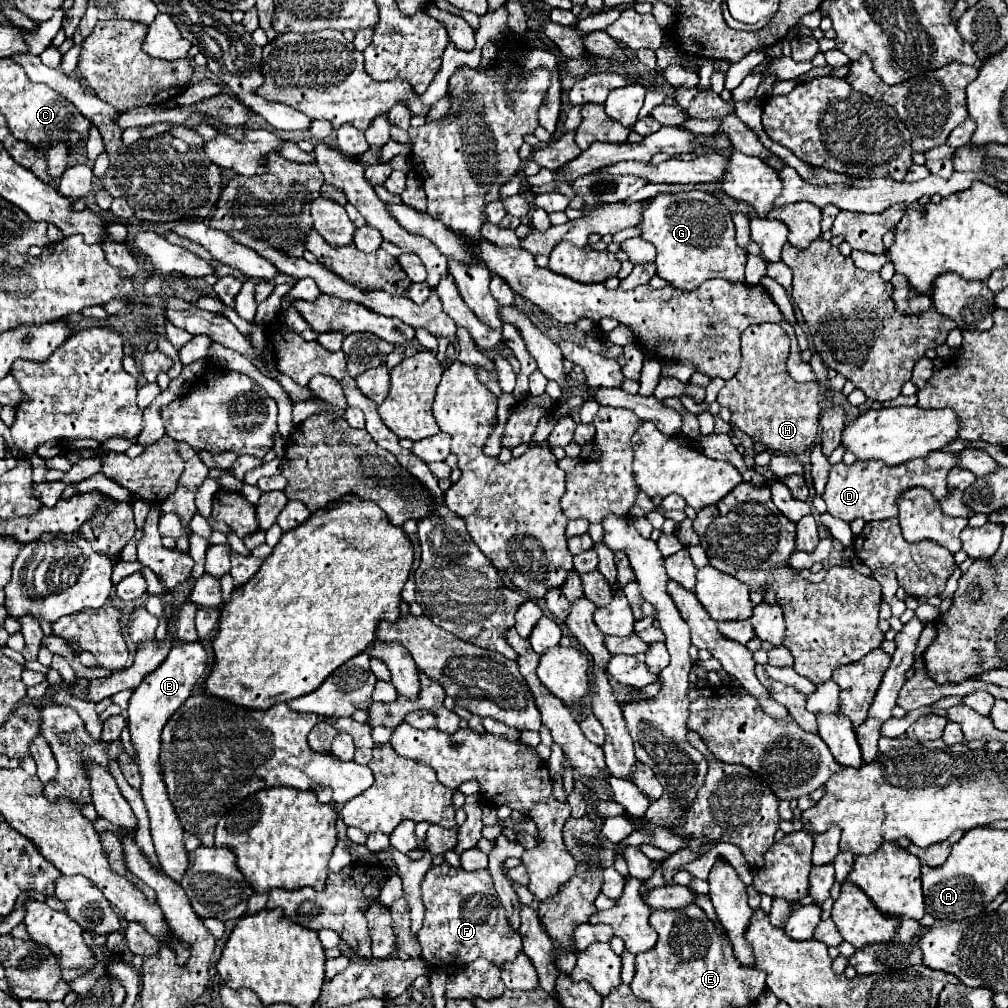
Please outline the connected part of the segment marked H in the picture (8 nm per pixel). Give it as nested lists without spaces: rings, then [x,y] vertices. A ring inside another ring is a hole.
[[[761,323],[751,325],[741,335],[741,365],[735,377],[725,381],[723,389],[717,395],[717,403],[721,407],[727,407],[731,411],[731,425],[747,433],[751,439],[765,445],[765,449],[779,451],[779,453],[793,453],[801,455],[805,453],[817,439],[819,431],[819,395],[821,385],[817,381],[811,383],[799,383],[791,379],[787,373],[787,357],[789,357],[789,337],[787,333],[775,325],[775,323]]]

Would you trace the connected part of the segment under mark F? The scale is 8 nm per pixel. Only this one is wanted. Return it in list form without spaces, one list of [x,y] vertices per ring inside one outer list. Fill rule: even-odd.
[[[441,863],[441,865],[433,865],[427,875],[423,877],[423,893],[421,893],[421,901],[425,905],[425,919],[423,919],[423,927],[417,935],[419,945],[421,945],[421,959],[427,961],[431,967],[459,967],[463,963],[471,963],[479,957],[493,961],[499,969],[503,969],[505,961],[513,961],[519,953],[521,953],[521,937],[519,931],[509,927],[509,921],[503,913],[503,907],[499,905],[499,897],[495,897],[495,889],[493,889],[493,881],[487,869],[481,871],[465,871],[465,869],[457,869],[451,867],[449,863]]]

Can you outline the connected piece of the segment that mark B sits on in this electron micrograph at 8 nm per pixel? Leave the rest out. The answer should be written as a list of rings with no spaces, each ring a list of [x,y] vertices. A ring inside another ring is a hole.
[[[173,637],[167,659],[151,675],[143,679],[143,683],[133,691],[129,699],[129,733],[131,733],[133,751],[135,751],[135,763],[141,775],[141,797],[149,811],[155,853],[157,853],[161,869],[177,883],[181,881],[181,875],[187,869],[187,851],[183,847],[183,827],[169,801],[167,785],[161,775],[159,753],[161,753],[161,731],[165,723],[193,695],[195,685],[201,681],[201,677],[205,675],[209,667],[207,651],[203,647],[189,647],[189,645],[191,643],[185,643]]]

